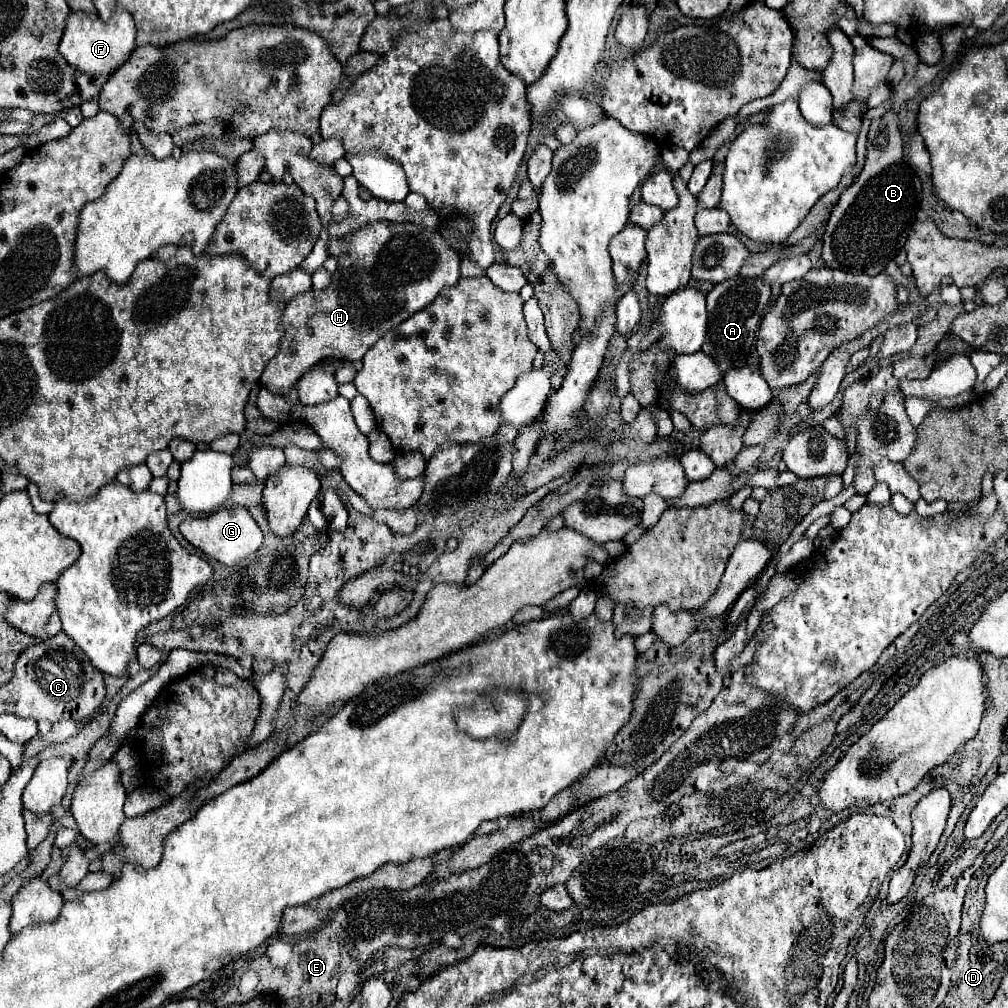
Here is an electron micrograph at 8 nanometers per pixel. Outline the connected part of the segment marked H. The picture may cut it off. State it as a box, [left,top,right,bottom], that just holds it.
[261,221,459,395]

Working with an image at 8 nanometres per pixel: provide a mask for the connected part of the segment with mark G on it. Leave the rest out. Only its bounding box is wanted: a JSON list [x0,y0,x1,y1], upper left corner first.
[181,507,263,565]

